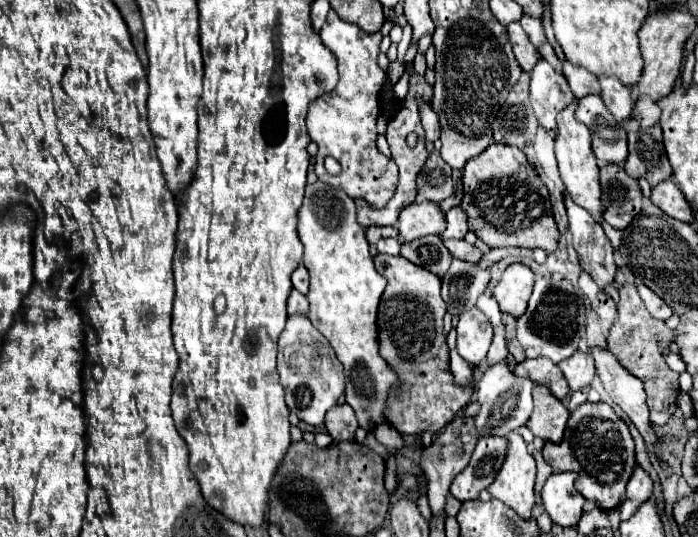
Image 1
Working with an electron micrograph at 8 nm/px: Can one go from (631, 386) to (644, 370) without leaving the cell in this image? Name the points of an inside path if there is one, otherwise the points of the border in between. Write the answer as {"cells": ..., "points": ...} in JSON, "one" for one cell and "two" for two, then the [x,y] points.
{"cells":"two","points":[[624,366],[644,384],[647,406],[649,407],[649,418],[653,426]]}

